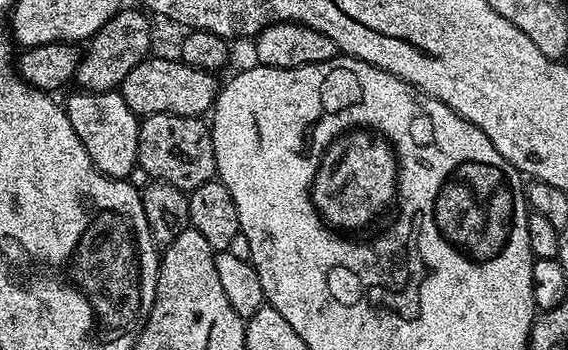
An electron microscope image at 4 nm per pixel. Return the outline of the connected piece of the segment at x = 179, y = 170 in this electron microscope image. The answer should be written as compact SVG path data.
M147 115L138 124L138 167L150 174L149 178L154 181L161 181L168 185L176 185L176 189L184 192L195 191L200 185L204 185L209 179L215 178L214 150L212 149L212 137L210 136L210 123L205 118L192 115Z

